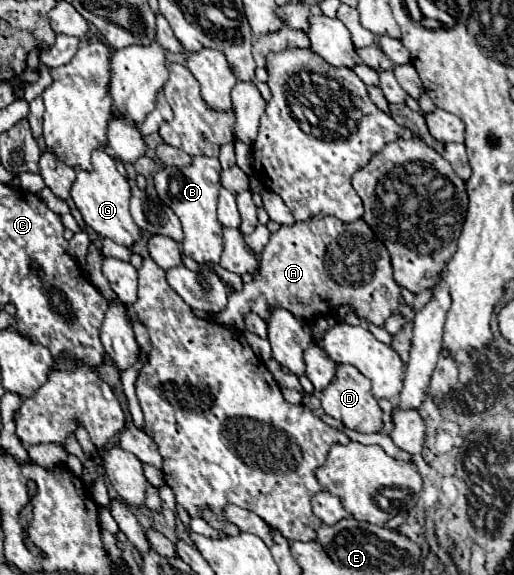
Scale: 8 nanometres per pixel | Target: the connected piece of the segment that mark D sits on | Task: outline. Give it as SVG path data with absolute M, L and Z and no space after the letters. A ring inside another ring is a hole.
M338 365L336 379L320 393L320 401L322 409L332 417L342 419L348 429L356 429L360 433L378 433L382 427L384 413L370 391L370 381L352 365Z

